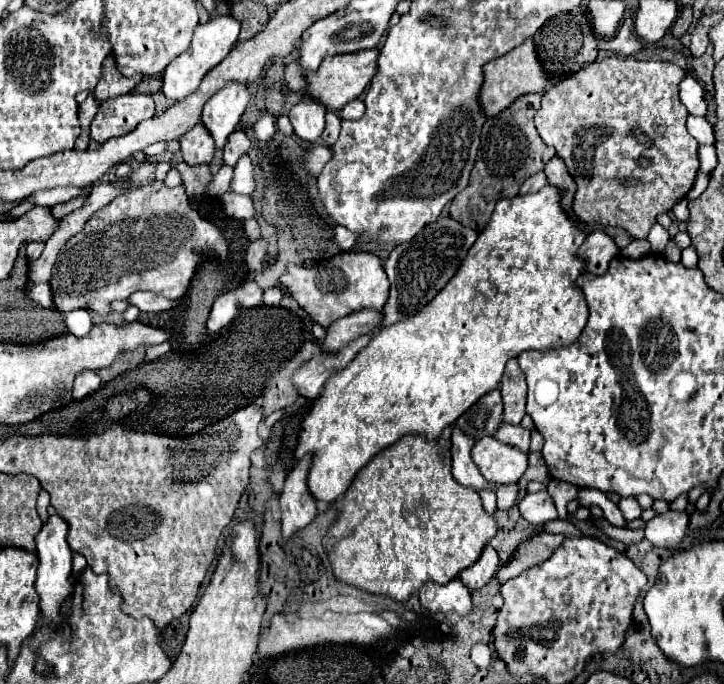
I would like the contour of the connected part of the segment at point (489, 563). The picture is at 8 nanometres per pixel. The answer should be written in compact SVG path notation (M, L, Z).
M486 545L484 551L482 551L482 555L480 555L480 559L478 559L472 567L464 569L464 571L458 575L458 579L460 579L470 591L482 589L482 587L492 579L494 571L498 569L498 563L500 563L498 553L494 551L494 547Z

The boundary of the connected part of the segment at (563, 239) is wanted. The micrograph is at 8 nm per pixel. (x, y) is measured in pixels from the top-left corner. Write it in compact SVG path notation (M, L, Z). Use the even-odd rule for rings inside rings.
M546 185L536 193L530 195L518 195L514 199L502 199L496 203L496 209L488 221L488 225L484 227L484 231L478 235L476 245L472 245L472 249L468 251L468 257L464 259L464 265L460 265L460 269L456 271L456 277L452 277L452 281L432 299L432 305L428 305L428 309L422 309L416 317L412 317L412 321L400 321L400 325L392 325L392 329L384 329L384 333L378 333L372 343L368 343L358 355L356 359L344 367L340 373L334 373L328 379L328 385L324 385L324 391L320 393L320 397L314 401L314 407L310 409L310 413L304 417L302 421L302 431L300 431L300 441L296 447L296 459L302 459L306 453L314 453L314 461L308 473L308 489L314 493L314 497L318 501L336 501L342 493L346 493L348 485L352 483L352 479L356 477L356 473L368 465L372 461L372 457L376 457L384 447L394 445L396 441L400 441L404 435L408 433L420 433L426 439L436 439L446 427L454 425L454 421L466 413L480 397L484 397L486 393L494 391L500 387L502 381L502 373L504 373L504 365L518 357L522 351L528 349L538 349L538 351L546 351L546 349L562 349L570 343L574 343L588 319L588 307L586 301L582 297L582 291L576 285L576 279L580 277L580 273L586 271L586 261L582 257L578 257L578 249L580 245L586 241L586 229L584 225L580 225L580 219L574 213L566 213L564 205L562 205L562 191L556 185ZM480 281L490 281L496 287L496 295L492 299L486 299L484 295L480 295L476 291L476 285Z

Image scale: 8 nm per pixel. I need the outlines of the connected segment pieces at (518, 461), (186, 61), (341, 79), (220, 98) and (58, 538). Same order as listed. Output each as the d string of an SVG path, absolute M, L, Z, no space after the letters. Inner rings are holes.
M482 437L472 449L472 461L488 481L506 485L518 483L526 471L528 457L526 453L510 449L510 445L504 445L494 437Z
M218 15L218 17L212 17L206 25L198 25L196 31L194 31L194 37L192 37L192 43L188 47L186 53L178 55L164 71L164 87L162 87L162 93L172 99L172 101L180 101L184 99L186 95L190 95L202 81L202 77L212 69L216 67L236 45L238 41L238 33L240 33L240 21L236 21L234 17L230 15Z
M364 49L360 53L344 53L344 55L326 57L320 69L308 75L308 95L312 97L316 95L320 101L324 101L326 107L340 111L344 105L362 97L368 91L378 71L378 55L380 55L378 49Z
M228 81L214 93L202 111L202 123L214 137L216 150L222 150L230 133L240 125L240 117L250 101L248 87L240 81Z
M60 515L48 517L48 521L40 529L40 533L36 535L36 551L38 551L38 557L40 557L40 567L38 567L38 577L36 577L36 591L40 595L40 611L50 623L58 621L60 605L68 597L70 587L72 587L70 571L72 571L72 555L74 553L68 547L66 535L68 535L68 523Z

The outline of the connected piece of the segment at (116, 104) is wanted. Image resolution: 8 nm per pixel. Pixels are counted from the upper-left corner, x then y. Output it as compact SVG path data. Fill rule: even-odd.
M126 93L100 103L100 109L90 125L90 137L104 143L110 137L126 135L140 121L154 117L154 101L150 95Z

